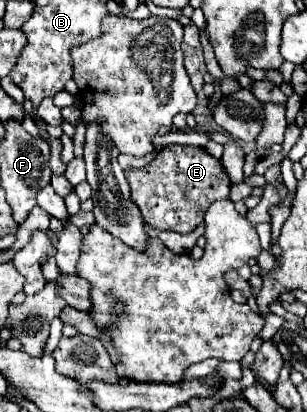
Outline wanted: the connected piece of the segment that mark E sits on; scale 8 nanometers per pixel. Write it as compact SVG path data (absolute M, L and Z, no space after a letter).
M177 144L163 148L149 166L127 170L125 176L131 186L131 198L139 206L145 222L157 230L173 230L181 234L193 232L203 222L207 208L215 200L229 198L231 188L221 162L205 148Z

